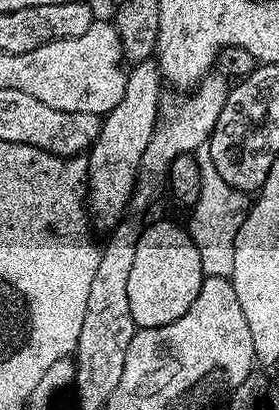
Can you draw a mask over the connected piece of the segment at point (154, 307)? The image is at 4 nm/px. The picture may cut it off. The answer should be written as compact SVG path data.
M158 221L143 228L136 243L136 260L128 274L128 311L135 326L138 329L164 327L180 319L196 303L203 276L200 251L196 251L194 240L183 226L181 229L174 221Z

